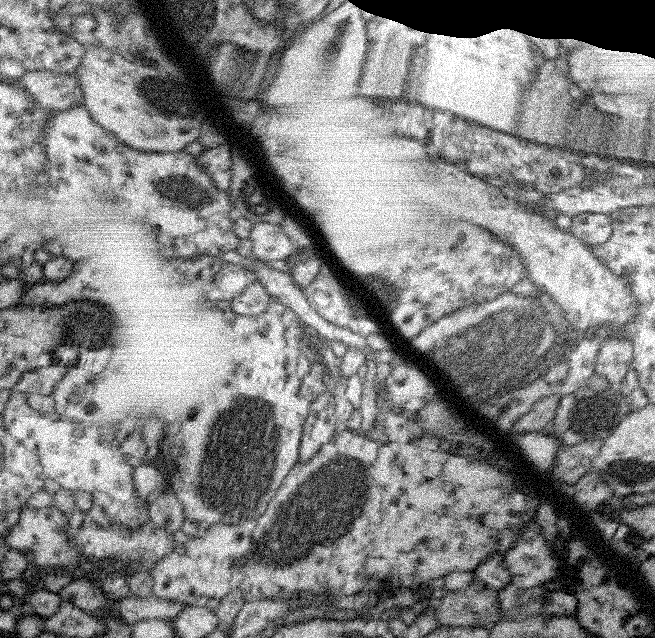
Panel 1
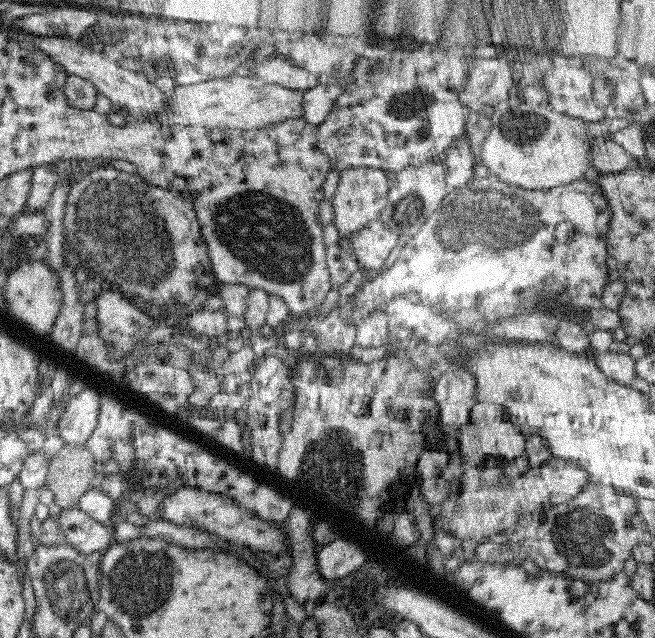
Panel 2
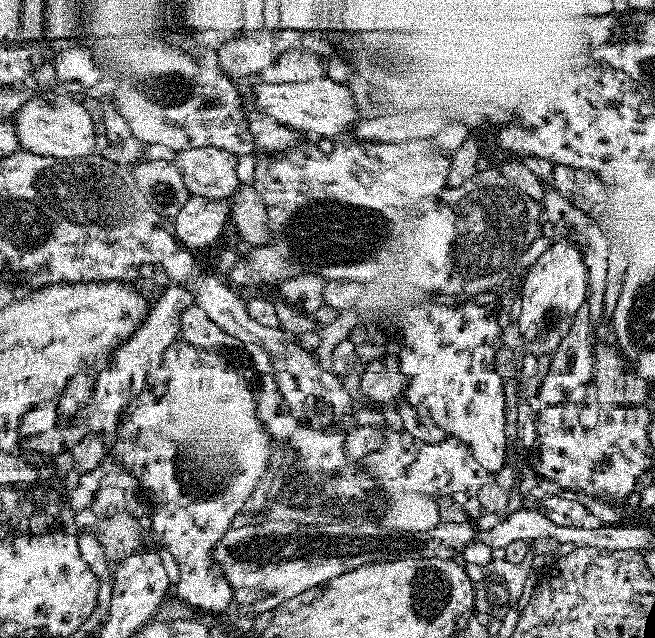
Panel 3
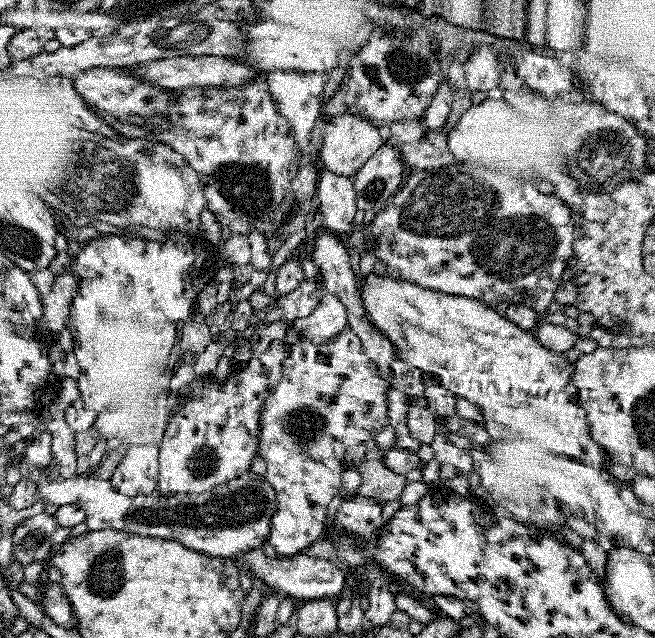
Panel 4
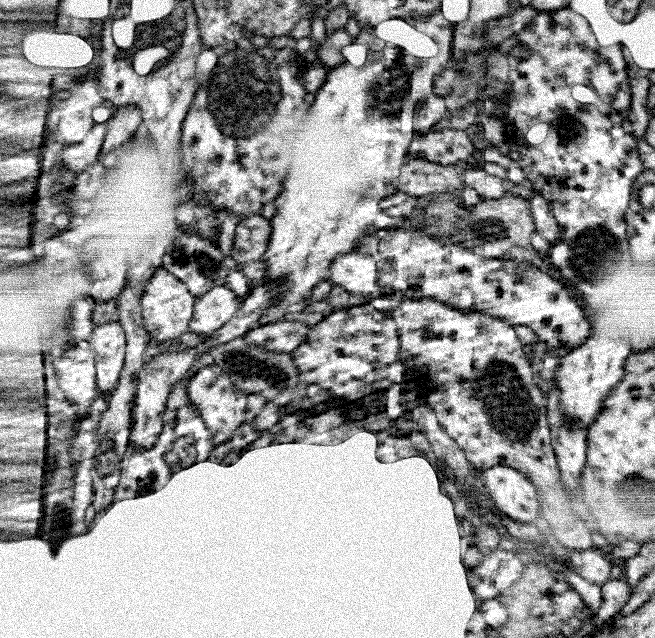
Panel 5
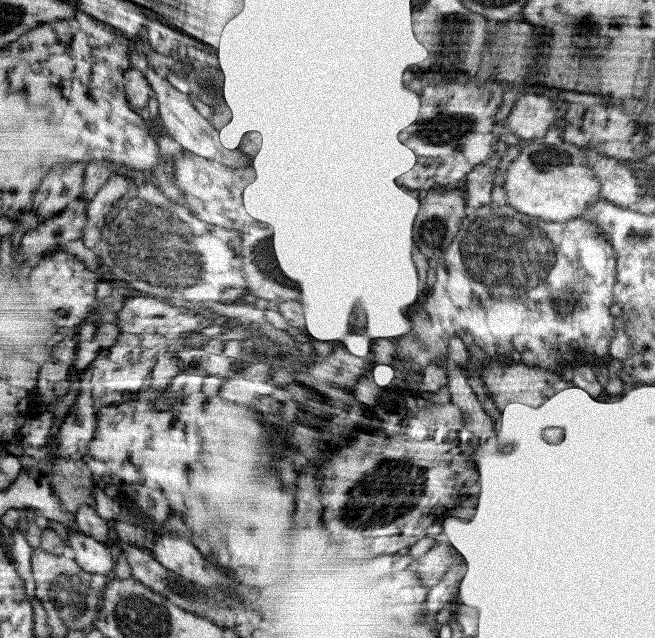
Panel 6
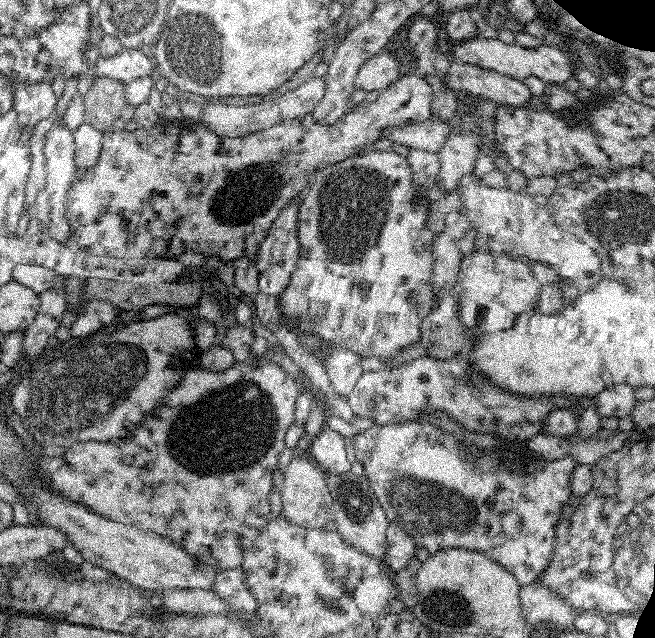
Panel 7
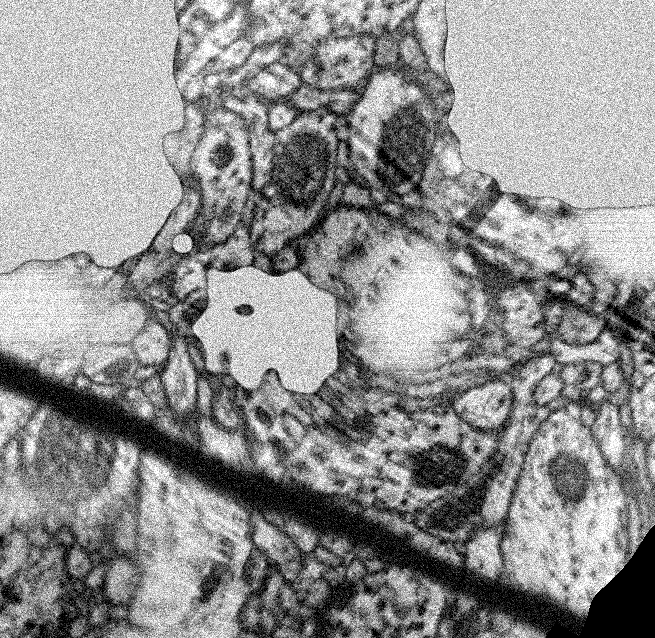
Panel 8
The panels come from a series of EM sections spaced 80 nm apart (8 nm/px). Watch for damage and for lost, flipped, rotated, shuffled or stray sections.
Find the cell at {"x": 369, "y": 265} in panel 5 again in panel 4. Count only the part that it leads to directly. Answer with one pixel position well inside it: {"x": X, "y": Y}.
{"x": 329, "y": 317}

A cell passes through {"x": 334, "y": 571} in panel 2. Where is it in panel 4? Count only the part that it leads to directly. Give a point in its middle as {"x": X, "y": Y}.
{"x": 301, "y": 449}

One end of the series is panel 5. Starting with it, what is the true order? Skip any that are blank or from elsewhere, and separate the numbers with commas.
5, 8, 4, 3, 6, 2, 7, 1

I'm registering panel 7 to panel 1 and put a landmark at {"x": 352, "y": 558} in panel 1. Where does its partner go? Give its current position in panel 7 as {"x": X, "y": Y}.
{"x": 211, "y": 154}

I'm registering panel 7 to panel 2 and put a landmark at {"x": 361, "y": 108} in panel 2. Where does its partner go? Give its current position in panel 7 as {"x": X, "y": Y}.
{"x": 282, "y": 589}

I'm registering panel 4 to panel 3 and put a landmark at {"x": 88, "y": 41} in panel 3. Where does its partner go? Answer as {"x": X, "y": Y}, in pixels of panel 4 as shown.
{"x": 478, "y": 33}

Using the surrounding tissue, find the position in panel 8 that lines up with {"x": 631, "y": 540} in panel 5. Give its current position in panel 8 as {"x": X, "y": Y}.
{"x": 585, "y": 422}

